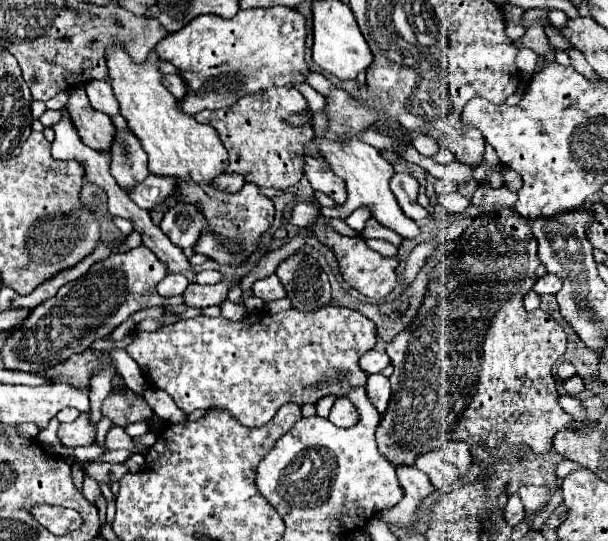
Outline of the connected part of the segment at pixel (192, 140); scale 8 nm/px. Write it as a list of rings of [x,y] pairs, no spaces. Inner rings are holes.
[[[117,42],[109,46],[109,82],[119,100],[121,116],[149,156],[149,174],[173,176],[177,180],[173,196],[177,196],[179,202],[195,204],[203,212],[207,230],[193,250],[217,264],[241,266],[259,248],[261,236],[271,228],[275,214],[273,202],[263,196],[255,184],[245,184],[235,194],[225,194],[213,186],[215,176],[225,173],[228,167],[228,152],[211,126],[199,124],[193,116],[179,110],[177,98],[161,82],[163,74],[155,64],[157,60],[159,56],[151,52],[143,64],[135,64]]]

